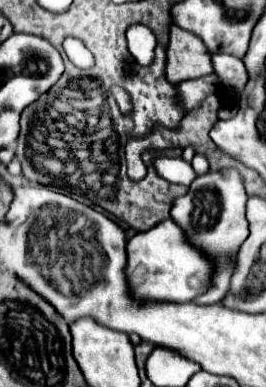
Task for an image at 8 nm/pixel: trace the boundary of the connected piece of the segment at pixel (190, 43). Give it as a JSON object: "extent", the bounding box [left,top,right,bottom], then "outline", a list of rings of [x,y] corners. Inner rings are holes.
{"extent":[167,26,213,84],"outline":[[[173,26],[167,46],[167,80],[179,84],[183,80],[203,78],[213,74],[211,52],[199,36]]]}

